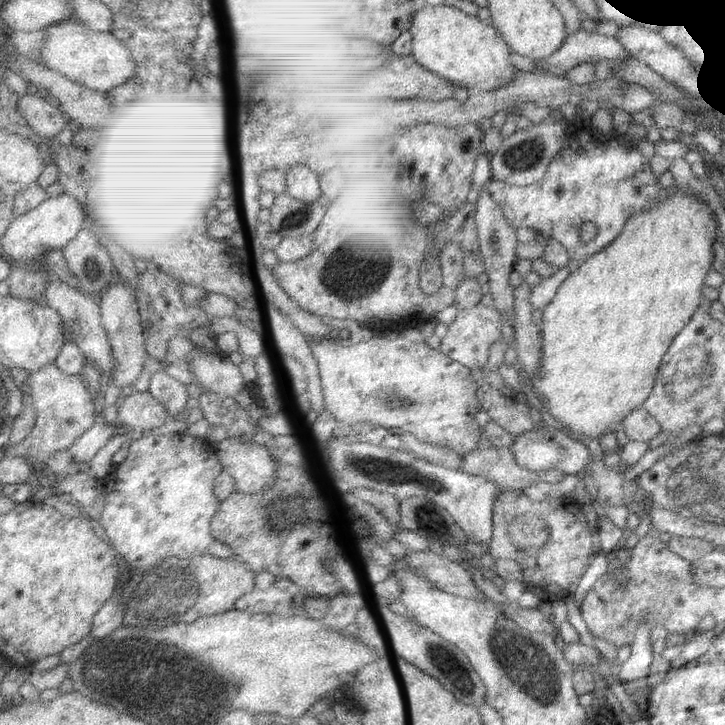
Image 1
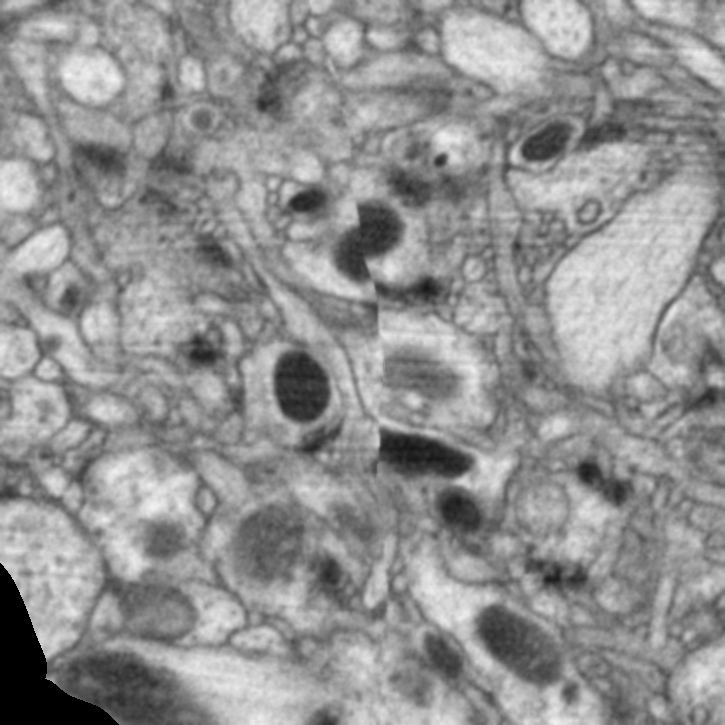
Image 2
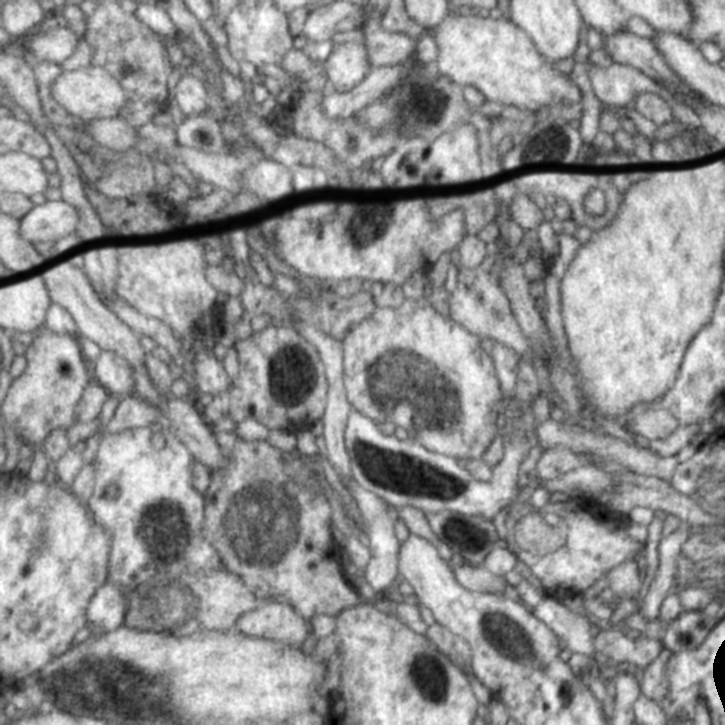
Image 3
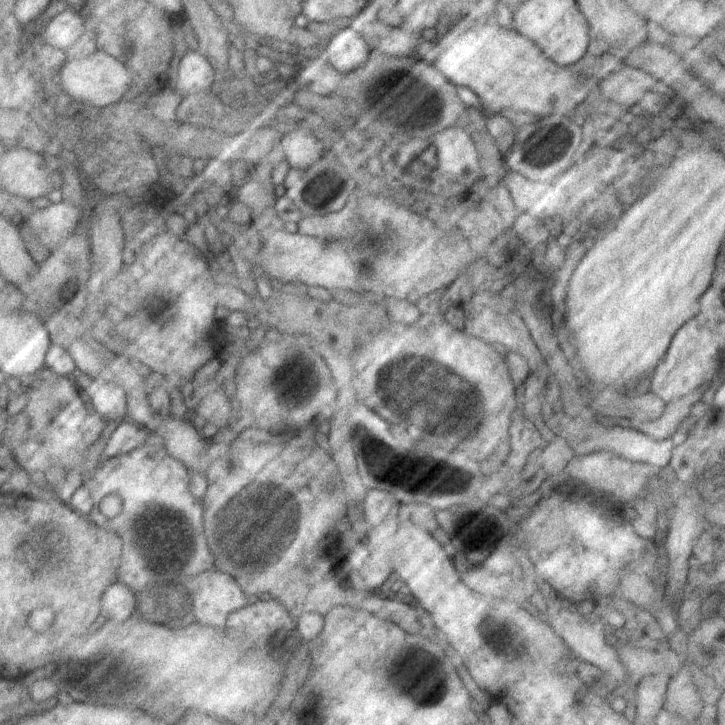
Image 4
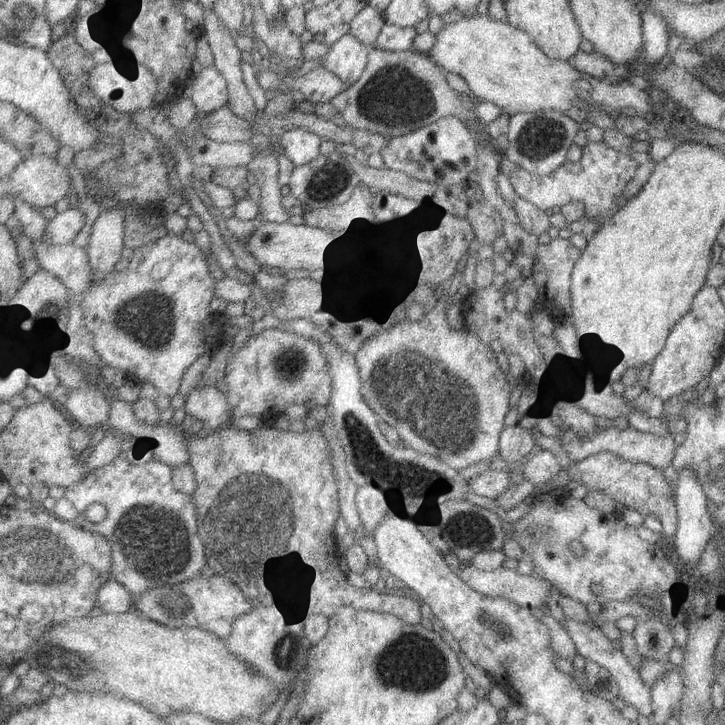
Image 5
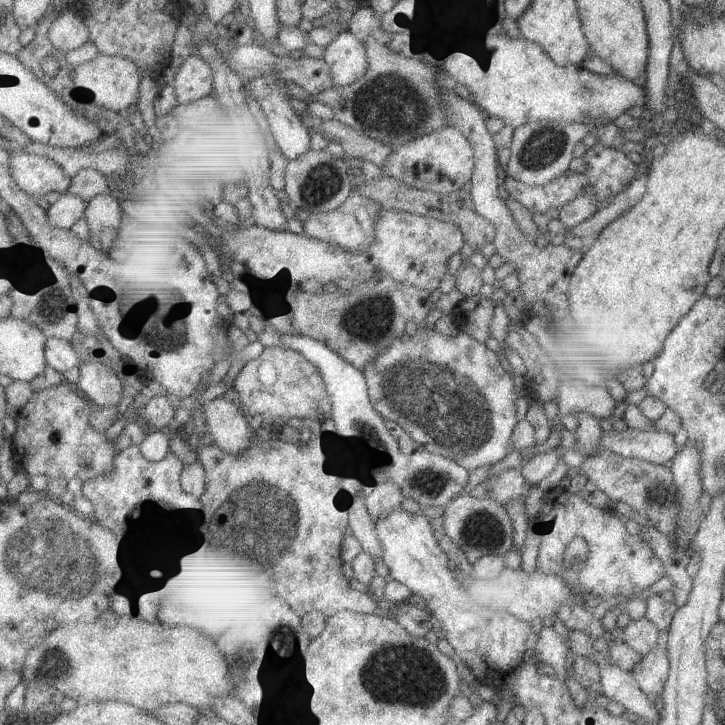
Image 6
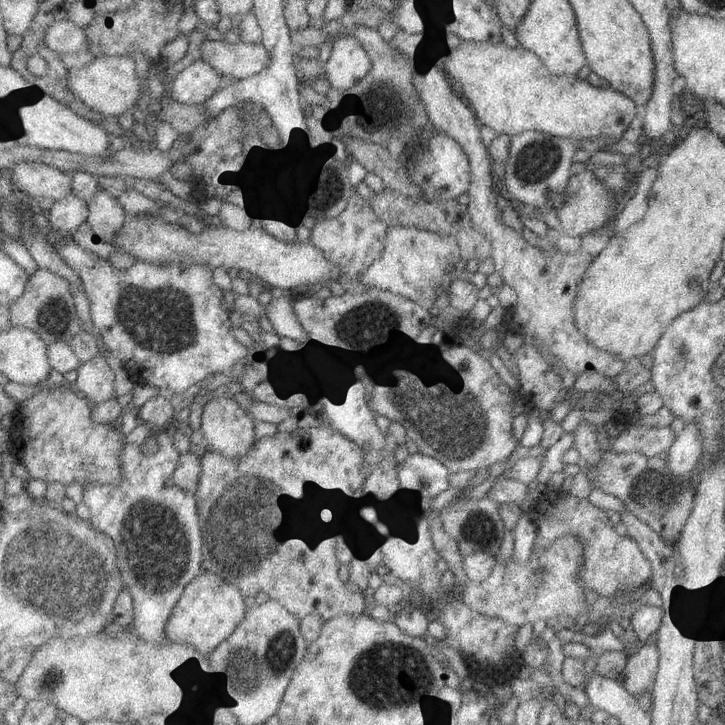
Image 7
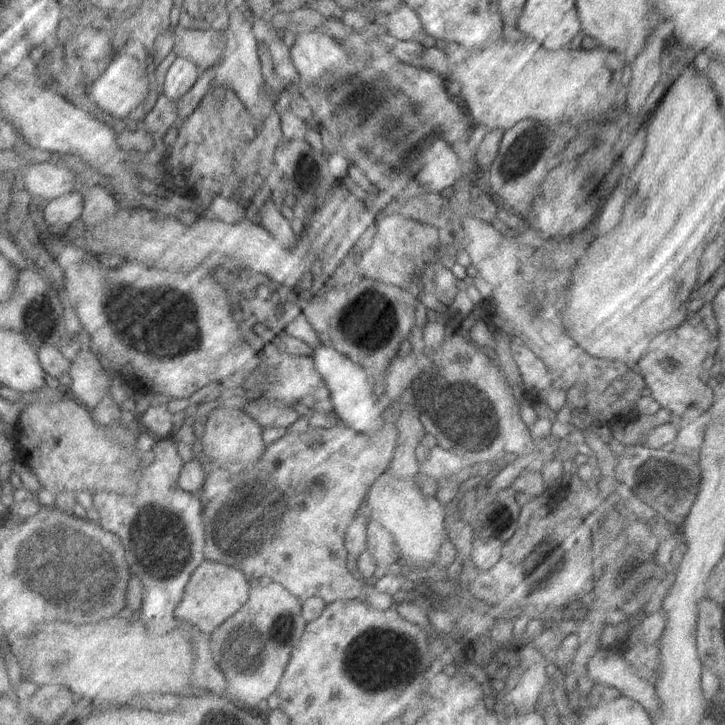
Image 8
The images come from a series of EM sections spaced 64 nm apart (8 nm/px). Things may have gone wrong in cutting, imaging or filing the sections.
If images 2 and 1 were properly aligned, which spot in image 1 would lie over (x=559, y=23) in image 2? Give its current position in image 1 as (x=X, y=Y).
(x=531, y=24)

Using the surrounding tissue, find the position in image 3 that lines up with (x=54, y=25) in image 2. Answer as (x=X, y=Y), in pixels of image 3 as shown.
(x=44, y=43)

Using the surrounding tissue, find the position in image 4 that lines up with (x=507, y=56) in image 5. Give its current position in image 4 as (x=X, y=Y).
(x=517, y=68)

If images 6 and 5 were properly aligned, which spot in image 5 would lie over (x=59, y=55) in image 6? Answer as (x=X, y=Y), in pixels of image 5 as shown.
(x=87, y=55)

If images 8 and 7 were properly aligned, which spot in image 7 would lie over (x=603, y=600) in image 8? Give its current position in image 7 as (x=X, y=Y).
(x=599, y=625)

